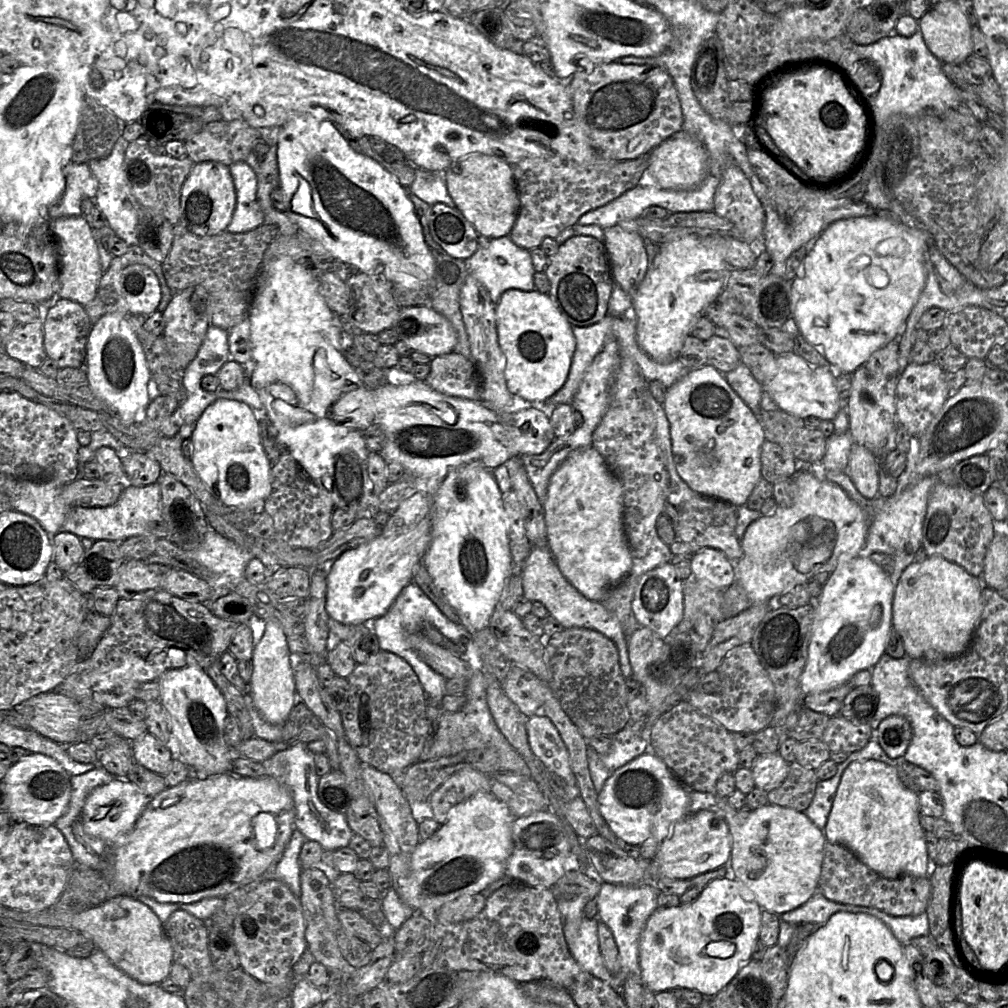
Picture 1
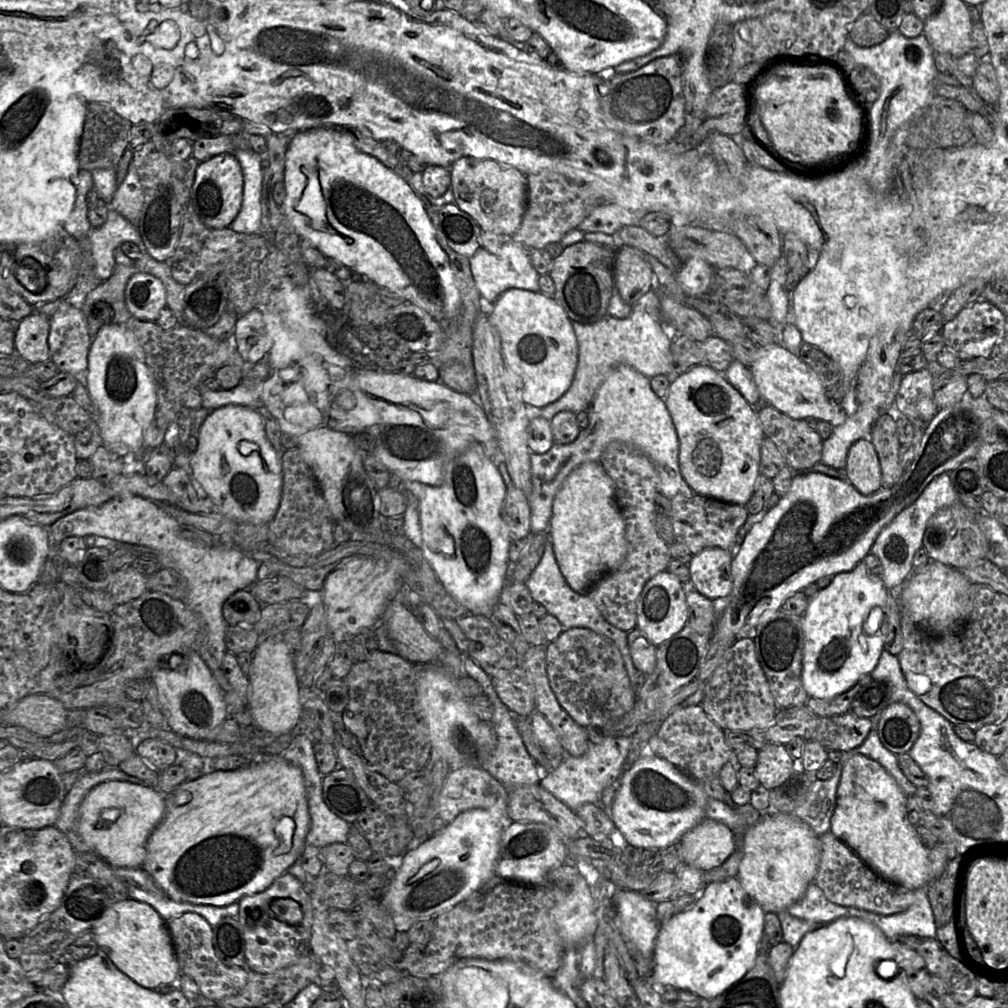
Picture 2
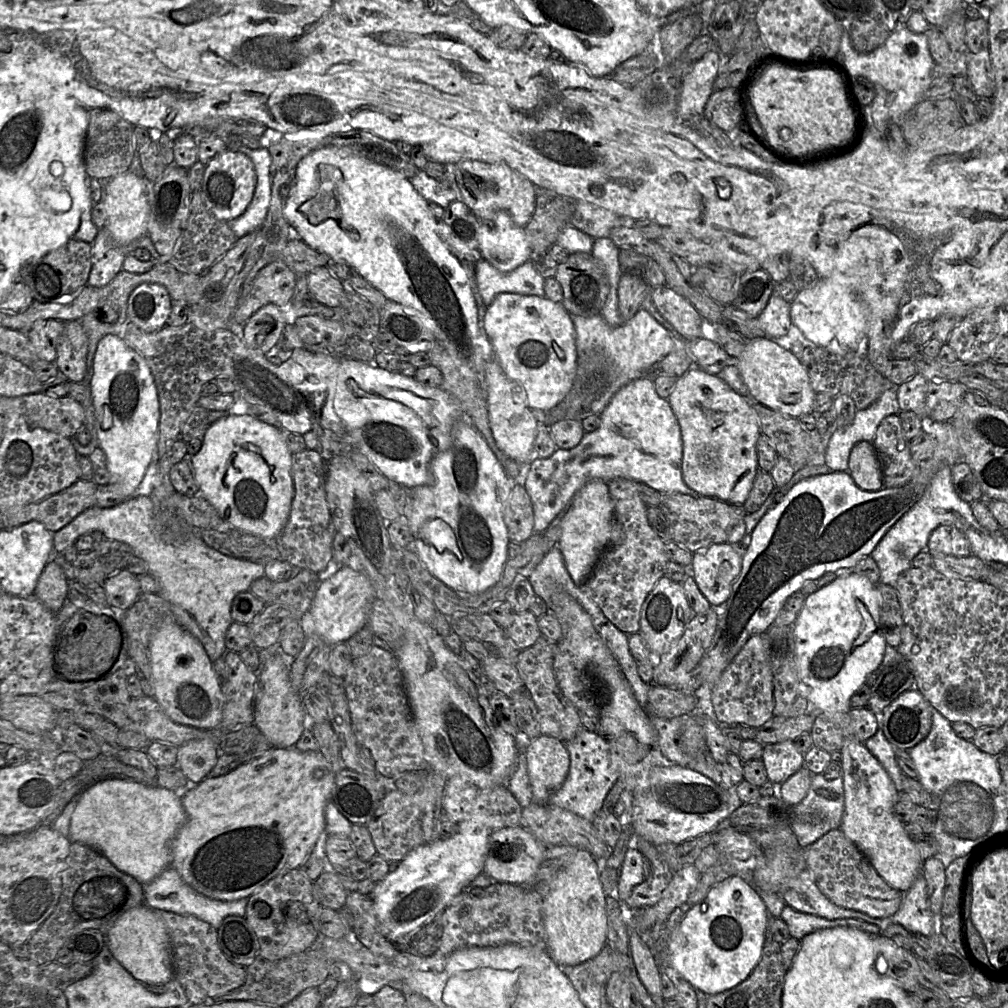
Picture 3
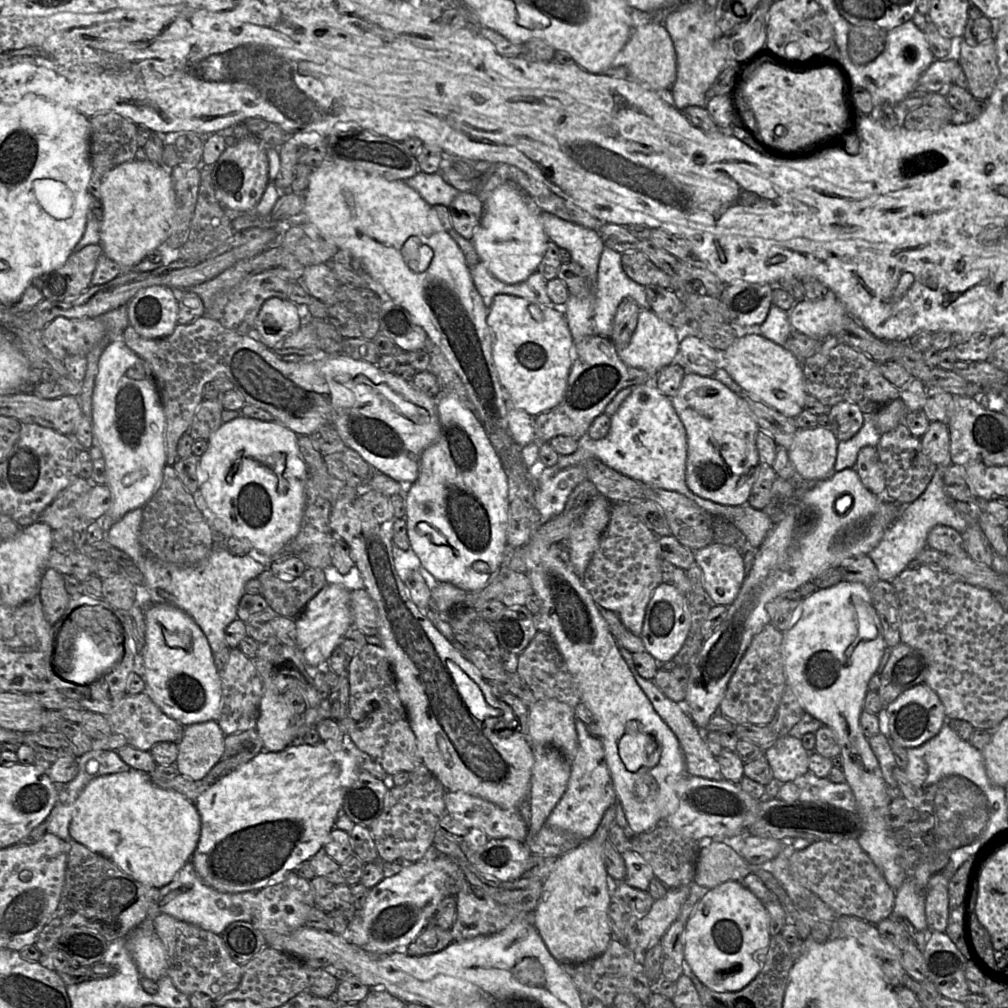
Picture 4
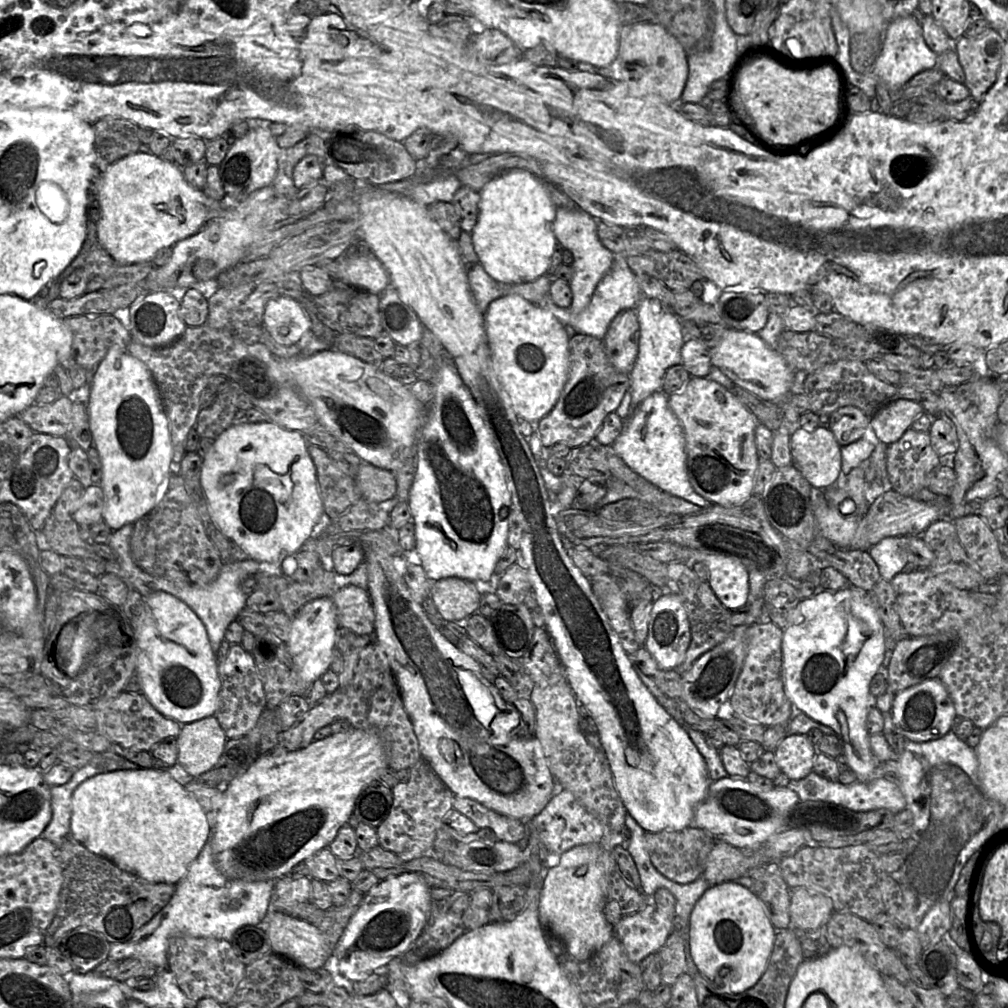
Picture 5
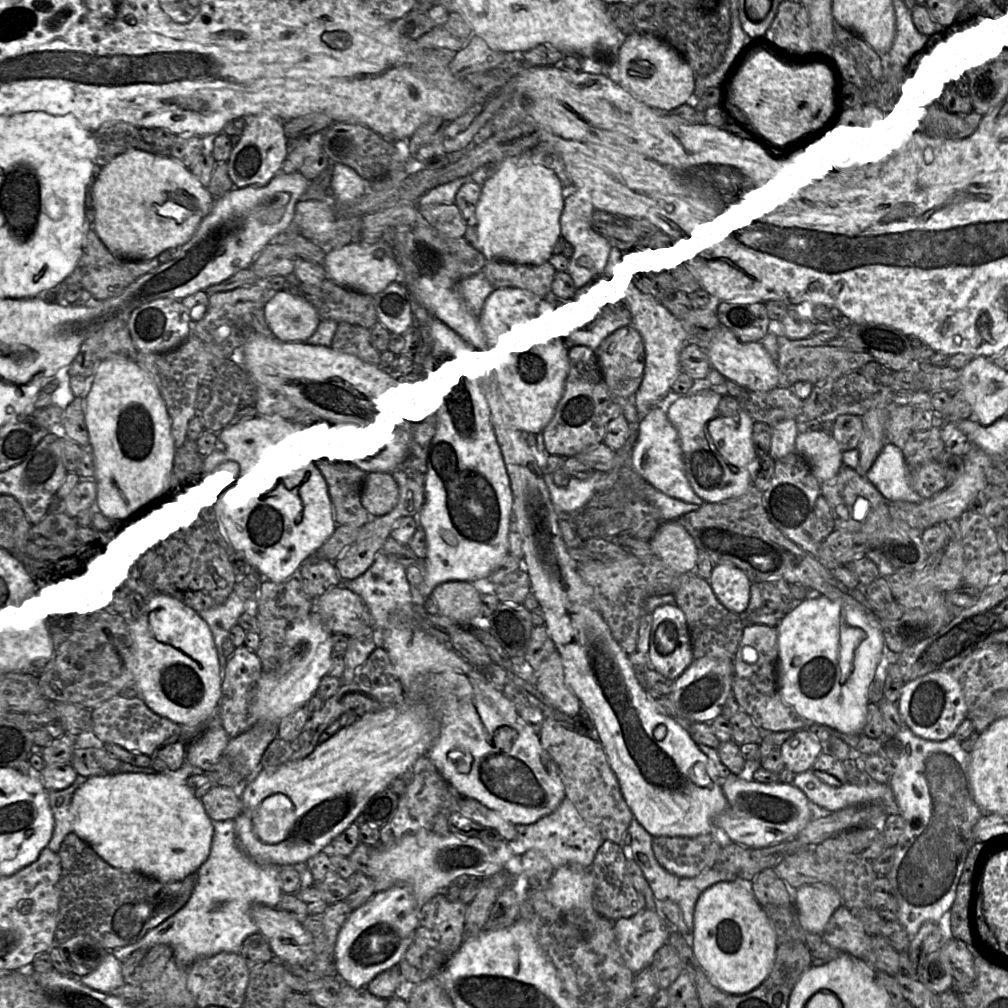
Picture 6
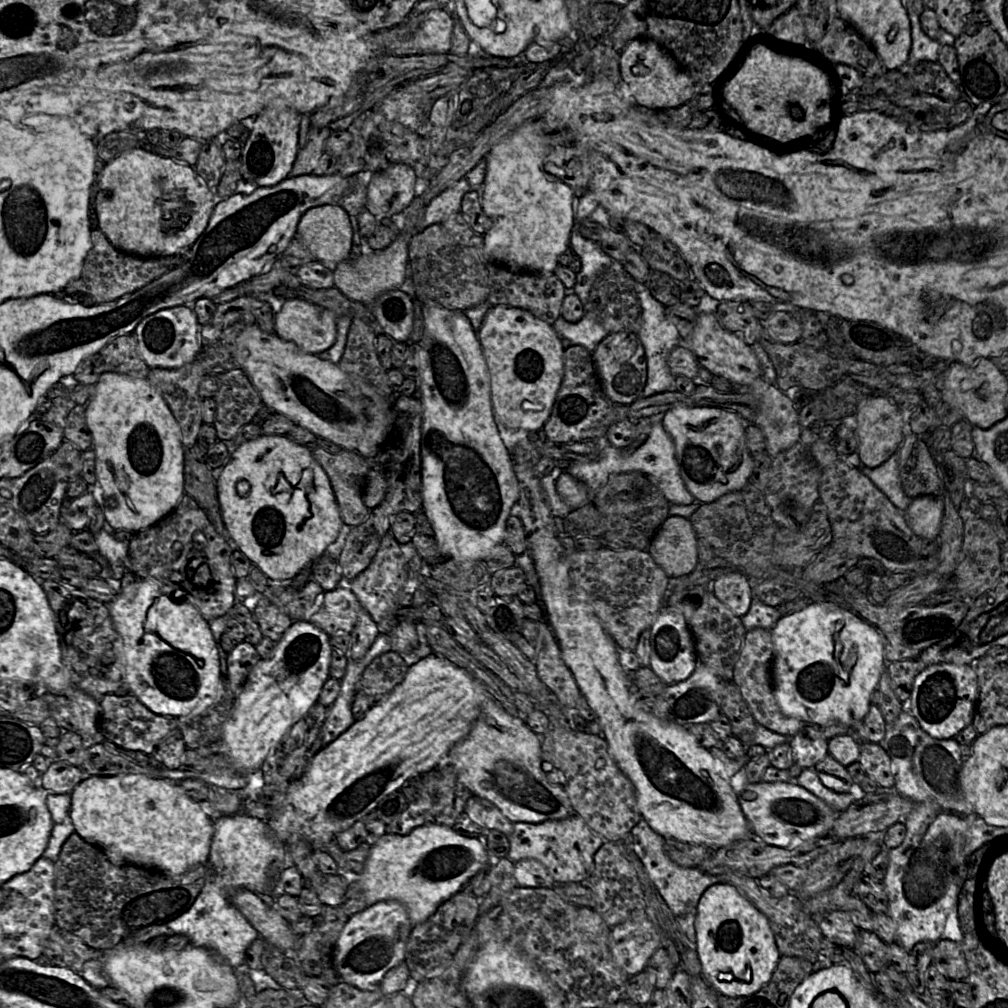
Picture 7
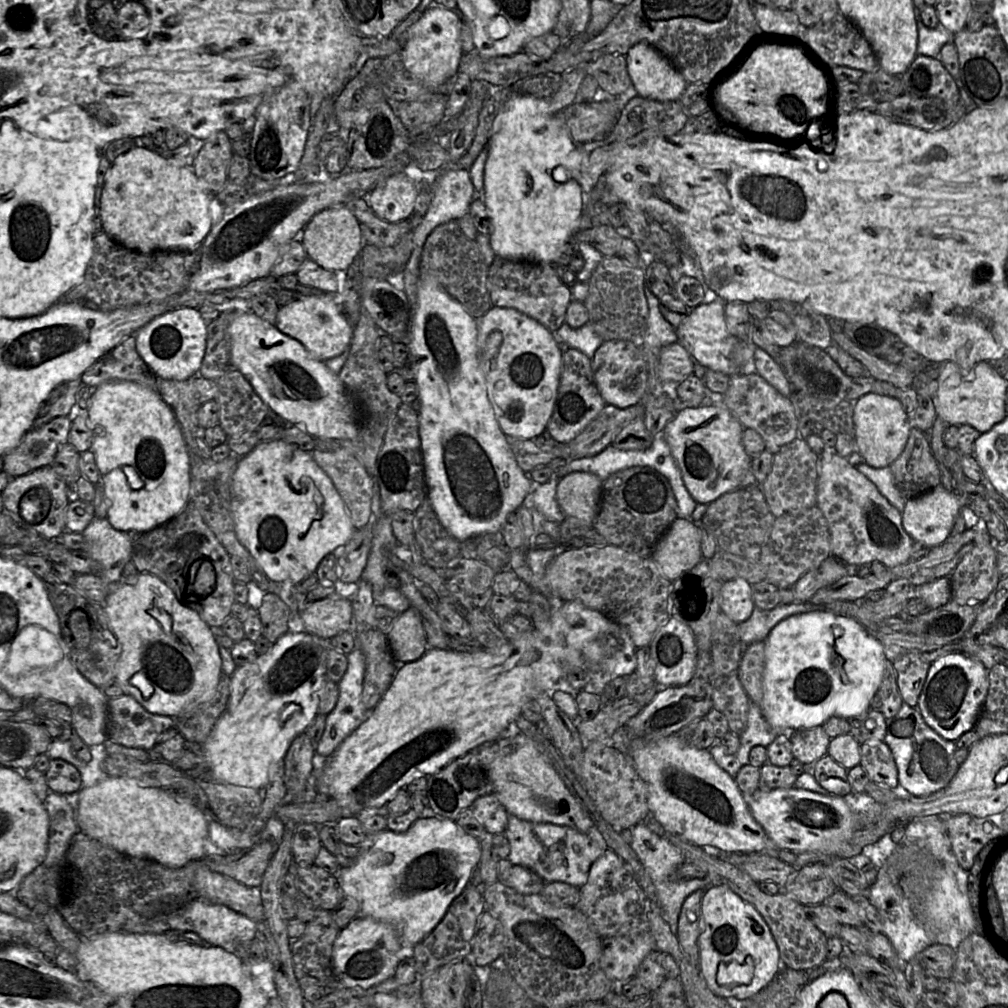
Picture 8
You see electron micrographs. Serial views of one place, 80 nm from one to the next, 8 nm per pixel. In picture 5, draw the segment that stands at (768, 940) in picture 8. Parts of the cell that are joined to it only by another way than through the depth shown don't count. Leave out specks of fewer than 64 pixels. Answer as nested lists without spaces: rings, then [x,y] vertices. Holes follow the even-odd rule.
[[[726,881],[707,889],[691,912],[690,955],[700,973],[720,991],[739,994],[753,987],[763,975],[773,950],[775,934],[766,909],[756,894],[736,881]]]

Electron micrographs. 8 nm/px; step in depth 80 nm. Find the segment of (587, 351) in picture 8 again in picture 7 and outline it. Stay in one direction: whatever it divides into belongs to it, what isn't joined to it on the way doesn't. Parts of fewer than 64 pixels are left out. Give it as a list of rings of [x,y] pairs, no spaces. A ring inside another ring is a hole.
[[[586,310],[583,317],[575,323],[568,322],[560,316],[554,322],[553,328],[560,338],[567,338],[574,345],[581,345],[591,353],[609,334],[597,321],[594,313]]]

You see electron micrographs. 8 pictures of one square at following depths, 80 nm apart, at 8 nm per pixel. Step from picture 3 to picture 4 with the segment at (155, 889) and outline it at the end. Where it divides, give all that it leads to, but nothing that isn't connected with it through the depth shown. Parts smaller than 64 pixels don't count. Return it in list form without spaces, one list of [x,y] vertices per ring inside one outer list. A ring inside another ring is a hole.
[[[188,862],[169,884],[160,888],[158,908],[159,912],[221,935],[234,921],[252,922],[255,897],[253,891],[225,893],[210,887],[199,877],[192,862]]]

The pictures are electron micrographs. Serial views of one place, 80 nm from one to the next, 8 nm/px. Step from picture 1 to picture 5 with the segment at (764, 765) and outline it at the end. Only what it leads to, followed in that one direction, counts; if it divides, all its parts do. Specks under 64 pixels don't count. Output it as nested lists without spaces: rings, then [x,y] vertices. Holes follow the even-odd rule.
[[[804,734],[785,736],[773,751],[775,761],[790,780],[799,780],[813,771],[817,747]]]

